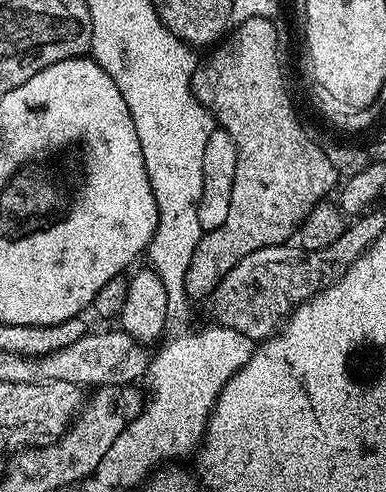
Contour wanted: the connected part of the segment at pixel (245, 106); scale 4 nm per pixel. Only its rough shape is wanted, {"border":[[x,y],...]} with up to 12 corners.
{"border":[[241,19],[192,75],[238,149],[230,213],[184,292],[207,300],[338,183],[294,125],[277,24]]}

